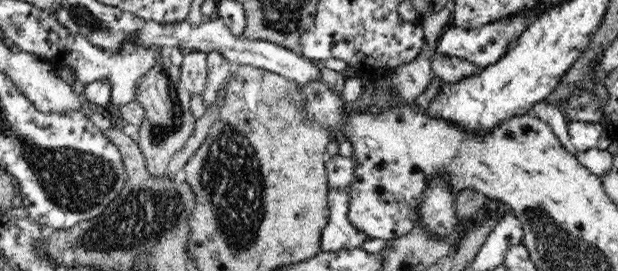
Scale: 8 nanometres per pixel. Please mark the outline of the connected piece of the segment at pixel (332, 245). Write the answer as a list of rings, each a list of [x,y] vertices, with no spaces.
[[[350,185],[344,186],[343,188],[332,188],[329,189],[327,193],[327,206],[329,209],[328,225],[326,225],[325,230],[321,234],[321,246],[320,251],[342,251],[354,249],[354,247],[362,247],[365,241],[371,239],[368,234],[359,231],[352,223],[349,221],[349,201],[350,201]]]

